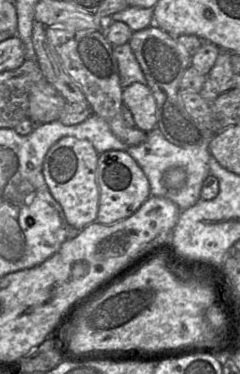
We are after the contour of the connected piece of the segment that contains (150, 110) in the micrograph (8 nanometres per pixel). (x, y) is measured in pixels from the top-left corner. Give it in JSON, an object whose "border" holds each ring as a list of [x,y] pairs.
{"border":[[[136,82],[124,88],[122,101],[131,111],[135,127],[144,132],[157,127],[156,101],[146,84]]]}

